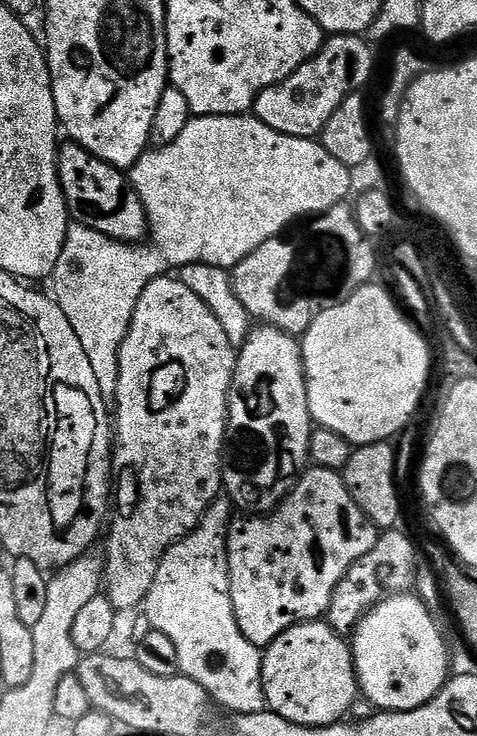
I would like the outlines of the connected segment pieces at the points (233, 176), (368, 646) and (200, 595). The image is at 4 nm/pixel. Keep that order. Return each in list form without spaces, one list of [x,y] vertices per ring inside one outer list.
[[[245,114],[243,116],[198,116],[189,120],[186,130],[174,138],[165,148],[153,147],[144,153],[144,157],[130,169],[130,179],[135,188],[138,198],[142,198],[142,206],[148,215],[148,230],[150,241],[139,245],[128,245],[119,240],[110,239],[106,235],[98,235],[96,231],[91,231],[88,227],[82,227],[78,223],[69,225],[66,242],[63,244],[62,254],[59,255],[58,264],[50,277],[51,284],[54,284],[52,290],[53,297],[66,318],[73,326],[78,340],[82,343],[82,350],[86,353],[86,358],[90,359],[90,366],[93,367],[94,378],[98,378],[98,384],[115,384],[118,386],[118,374],[120,373],[120,348],[122,342],[128,336],[129,324],[133,318],[133,312],[137,308],[138,298],[142,291],[150,282],[156,280],[162,275],[167,275],[172,271],[179,270],[190,263],[206,263],[210,266],[216,266],[231,270],[236,265],[241,264],[250,254],[258,250],[266,242],[283,237],[284,232],[291,226],[295,220],[300,220],[303,216],[315,218],[323,213],[329,212],[336,204],[343,204],[349,199],[348,191],[352,188],[353,173],[334,154],[325,150],[323,143],[319,139],[309,138],[307,136],[291,136],[282,134],[266,122],[262,122],[255,114]]]
[[[392,594],[380,601],[357,624],[350,640],[352,659],[356,662],[356,679],[359,691],[373,704],[373,709],[385,712],[409,712],[430,702],[444,689],[450,679],[448,648],[444,636],[432,617],[432,612],[412,594]]]
[[[227,495],[217,496],[216,501],[204,512],[196,530],[179,540],[163,555],[159,562],[154,583],[142,605],[142,613],[148,617],[153,631],[166,634],[178,650],[180,672],[188,676],[198,686],[208,691],[209,697],[216,700],[232,714],[254,714],[265,711],[264,687],[262,686],[262,666],[264,658],[261,649],[255,648],[242,634],[238,618],[234,618],[234,606],[230,598],[230,570],[228,569],[228,527],[234,519],[234,505]]]

